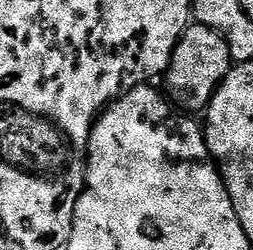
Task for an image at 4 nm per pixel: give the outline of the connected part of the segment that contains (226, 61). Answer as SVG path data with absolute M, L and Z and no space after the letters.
M191 24L185 29L173 56L168 70L163 75L163 82L169 85L168 97L174 106L185 112L193 110L208 111L221 82L229 75L235 63L229 45L218 30L212 30L200 24Z

